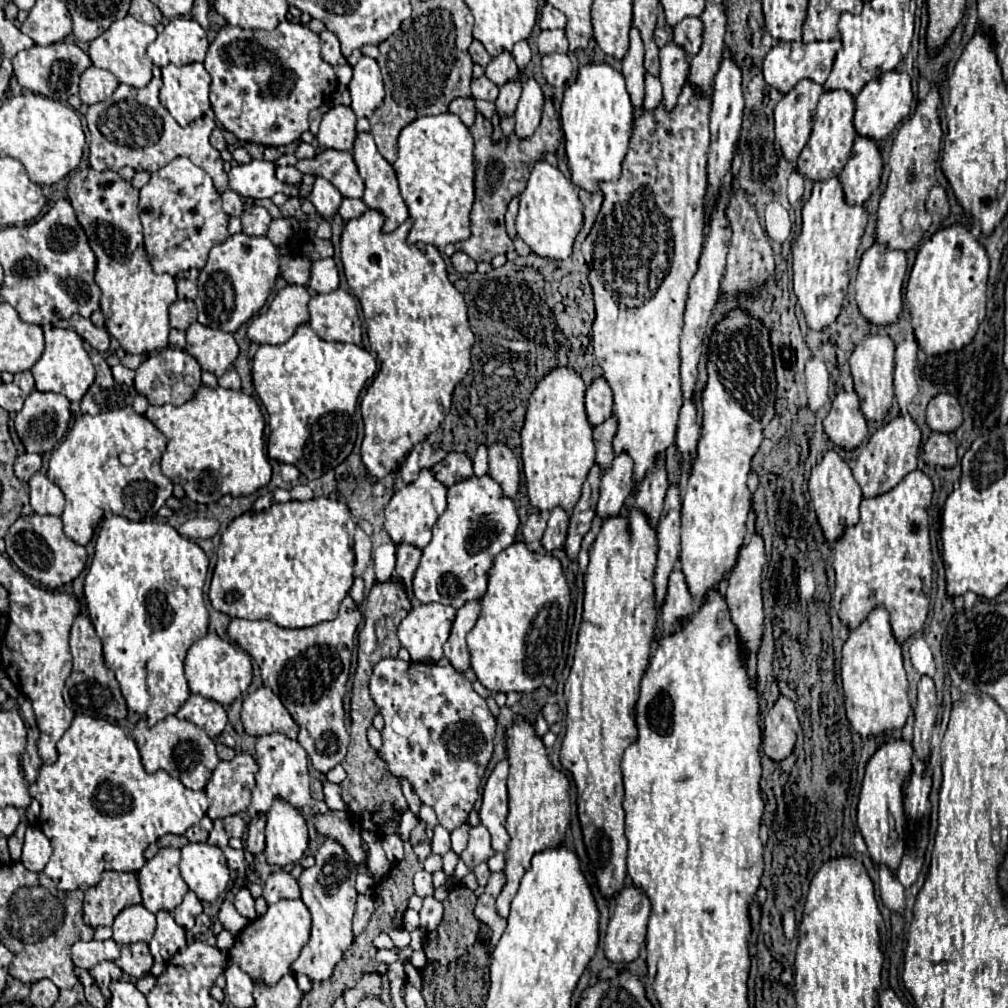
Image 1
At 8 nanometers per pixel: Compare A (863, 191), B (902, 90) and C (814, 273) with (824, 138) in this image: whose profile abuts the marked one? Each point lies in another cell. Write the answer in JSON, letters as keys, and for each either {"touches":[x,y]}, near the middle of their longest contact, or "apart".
{"A":{"touches":[849,156]},"B":{"touches":[853,117]},"C":{"touches":[827,180]}}

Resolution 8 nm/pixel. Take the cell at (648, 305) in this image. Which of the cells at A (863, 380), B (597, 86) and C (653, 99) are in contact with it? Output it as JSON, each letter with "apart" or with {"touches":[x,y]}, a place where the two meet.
{"A":"apart","B":{"touches":[623,158]},"C":{"touches":[653,108]}}

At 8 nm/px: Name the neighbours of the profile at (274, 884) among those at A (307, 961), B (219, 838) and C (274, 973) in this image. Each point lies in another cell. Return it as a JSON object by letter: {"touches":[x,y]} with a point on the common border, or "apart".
{"A":{"touches":[299,889]},"B":"apart","C":{"touches":[284,898]}}

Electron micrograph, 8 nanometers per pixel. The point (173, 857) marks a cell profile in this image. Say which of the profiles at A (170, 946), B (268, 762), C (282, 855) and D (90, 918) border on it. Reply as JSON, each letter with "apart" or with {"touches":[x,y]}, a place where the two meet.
{"A":{"touches":[164,910]},"B":"apart","C":"apart","D":{"touches":[139,887]}}

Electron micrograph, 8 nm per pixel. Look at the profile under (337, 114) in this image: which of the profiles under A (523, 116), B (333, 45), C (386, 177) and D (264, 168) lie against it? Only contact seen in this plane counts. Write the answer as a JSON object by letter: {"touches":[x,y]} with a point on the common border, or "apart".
{"A":"apart","B":"apart","C":{"touches":[354,141]},"D":"apart"}

